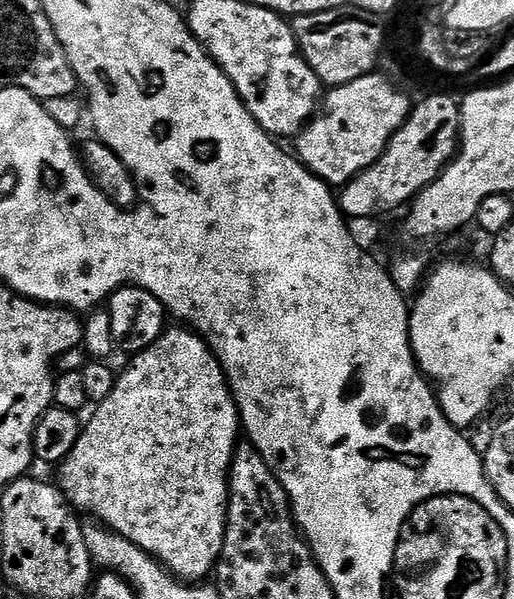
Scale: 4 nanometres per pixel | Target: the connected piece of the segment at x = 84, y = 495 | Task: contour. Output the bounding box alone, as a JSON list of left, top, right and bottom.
[57,325,241,581]

